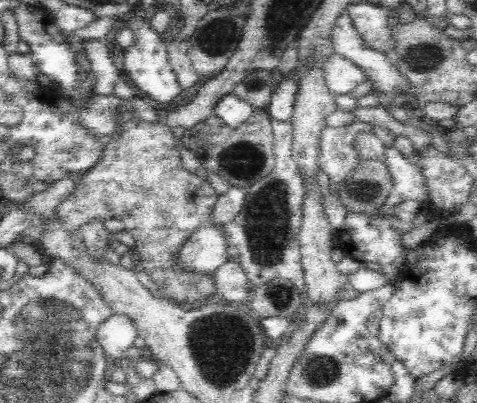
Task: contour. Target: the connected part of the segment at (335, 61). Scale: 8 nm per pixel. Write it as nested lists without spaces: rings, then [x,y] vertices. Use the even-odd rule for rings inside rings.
[[[336,52],[330,53],[322,63],[324,81],[331,94],[349,94],[366,77],[364,72],[350,59]]]

